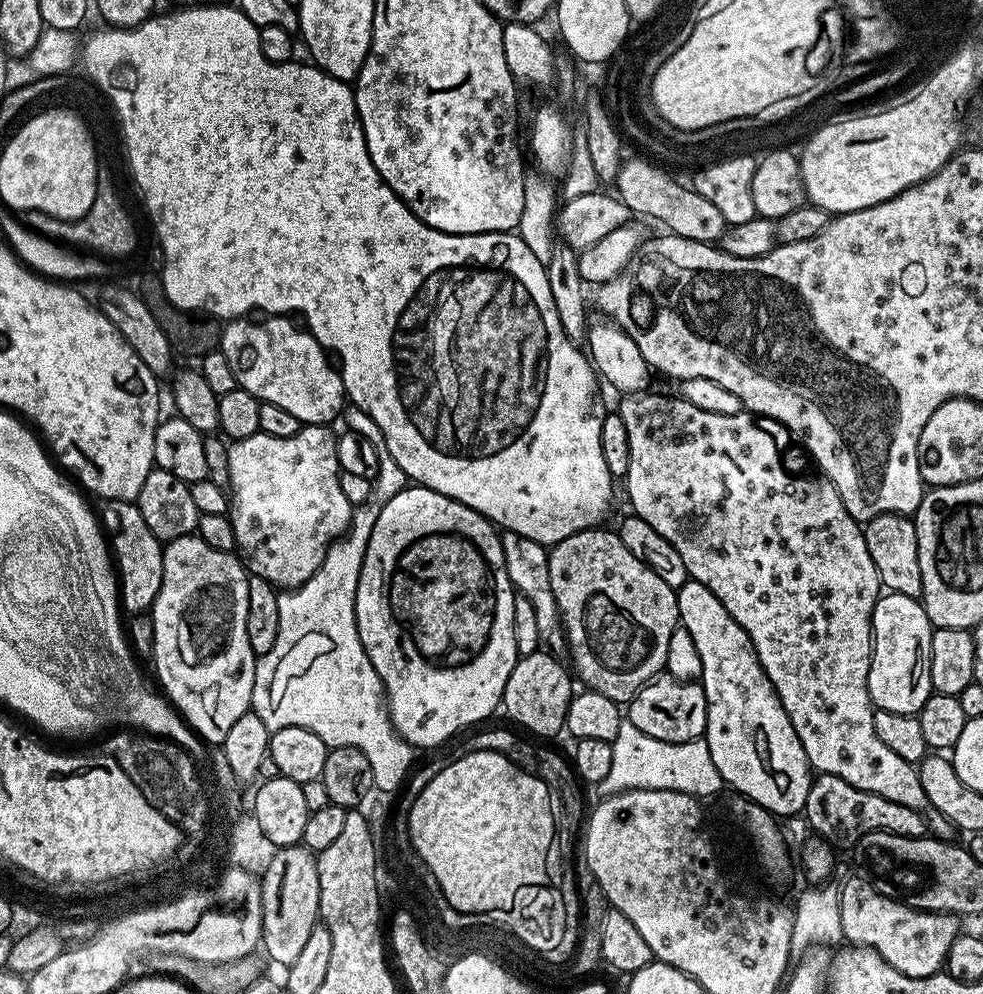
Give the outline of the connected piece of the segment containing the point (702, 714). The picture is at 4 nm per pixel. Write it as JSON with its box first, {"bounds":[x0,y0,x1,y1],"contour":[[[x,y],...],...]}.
{"bounds":[626,674,708,742],"contour":[[[661,674],[655,676],[653,680],[641,688],[640,693],[634,699],[628,701],[626,705],[627,723],[638,726],[638,730],[642,730],[642,734],[650,734],[650,738],[662,738],[662,742],[690,742],[691,740],[699,740],[706,730],[706,722],[708,721],[708,703],[706,702],[706,694],[704,693],[704,685],[692,680],[679,680],[676,676],[668,676],[669,674]]]}

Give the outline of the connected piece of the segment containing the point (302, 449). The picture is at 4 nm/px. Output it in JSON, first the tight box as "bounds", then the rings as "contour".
{"bounds":[228,424,354,590],"contour":[[[309,424],[290,438],[274,438],[255,432],[250,438],[228,444],[230,519],[236,535],[236,547],[247,571],[266,578],[280,590],[299,588],[322,566],[328,547],[341,539],[352,522],[354,507],[342,494],[339,481],[338,436],[331,427]]]}

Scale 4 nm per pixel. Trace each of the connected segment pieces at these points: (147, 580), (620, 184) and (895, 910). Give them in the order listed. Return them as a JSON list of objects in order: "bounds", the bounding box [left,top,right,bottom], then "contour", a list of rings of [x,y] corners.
[{"bounds":[103,500,164,613],"contour":[[[110,500],[105,508],[108,509],[104,512],[103,527],[110,537],[110,552],[118,573],[118,599],[125,613],[147,613],[162,586],[164,544],[152,533],[150,526],[146,526],[142,510],[133,501]]]},{"bounds":[614,159,726,244],"contour":[[[625,159],[616,172],[614,192],[622,203],[637,217],[649,216],[660,224],[665,224],[667,231],[674,236],[690,238],[703,244],[716,244],[726,231],[722,213],[707,198],[702,198],[695,188],[687,183],[679,184],[671,171],[651,164],[651,159]]]},{"bounds":[840,879,961,978],"contour":[[[863,879],[840,884],[844,940],[858,948],[872,948],[882,954],[894,970],[910,978],[937,975],[948,963],[954,938],[961,935],[961,917],[950,912],[926,912],[922,908],[912,908],[902,900],[882,894],[871,879]]]}]

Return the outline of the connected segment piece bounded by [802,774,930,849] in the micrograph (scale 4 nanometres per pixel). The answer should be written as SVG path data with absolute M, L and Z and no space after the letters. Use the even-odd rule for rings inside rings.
M823 774L813 779L810 794L806 794L806 806L802 816L803 819L808 819L809 826L816 831L813 833L819 839L837 849L838 847L851 849L871 832L889 832L906 838L918 838L925 835L930 828L924 812L910 810L910 806L890 802L890 798L882 798L882 794L858 790L858 786L842 782L842 778Z

